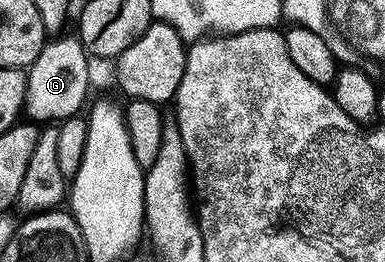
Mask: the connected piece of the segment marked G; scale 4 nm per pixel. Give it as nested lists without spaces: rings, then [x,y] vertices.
[[[61,34],[45,42],[42,53],[27,68],[28,84],[24,98],[23,114],[37,125],[50,125],[81,114],[80,106],[89,102],[90,88],[87,81],[87,59],[89,54],[84,50],[75,34]]]

